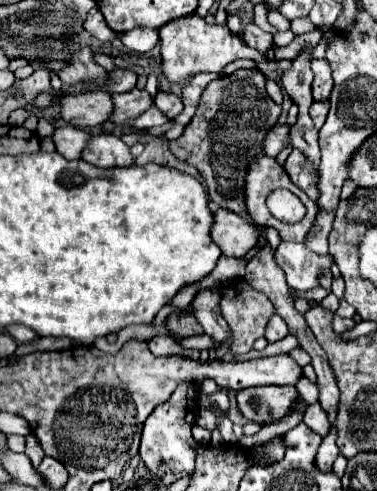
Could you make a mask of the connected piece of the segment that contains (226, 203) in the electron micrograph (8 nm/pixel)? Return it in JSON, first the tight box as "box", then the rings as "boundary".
{"box":[170,68,282,218],"boundary":[[[240,68],[204,88],[196,114],[184,128],[182,136],[170,142],[170,150],[176,158],[198,168],[206,180],[212,202],[248,218],[244,204],[246,168],[248,162],[260,156],[262,142],[268,130],[278,122],[280,112],[282,108],[274,104],[266,92],[266,76],[260,70]]]}

